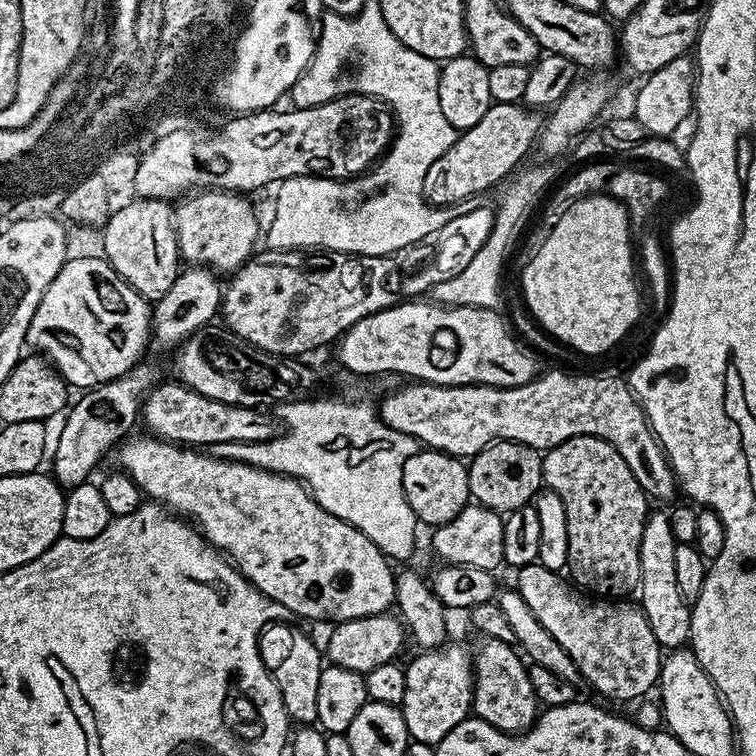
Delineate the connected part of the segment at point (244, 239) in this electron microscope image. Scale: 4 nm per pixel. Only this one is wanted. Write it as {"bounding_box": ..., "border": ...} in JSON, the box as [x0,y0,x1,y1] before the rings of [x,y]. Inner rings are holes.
{"bounding_box":[174,190,262,274],"border":[[[200,190],[185,195],[179,201],[181,204],[174,208],[181,257],[189,265],[211,268],[220,274],[234,273],[251,260],[258,248],[256,239],[262,236],[262,220],[260,224],[248,200],[251,199],[247,195],[219,190]]]}

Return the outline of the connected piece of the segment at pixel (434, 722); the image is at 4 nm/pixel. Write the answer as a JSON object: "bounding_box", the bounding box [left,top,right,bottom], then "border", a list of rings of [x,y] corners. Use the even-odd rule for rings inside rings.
{"bounding_box":[402,642,472,746],"border":[[[448,642],[439,649],[438,655],[440,655],[440,660],[434,661],[433,664],[424,660],[421,664],[414,665],[413,668],[410,666],[404,668],[406,694],[404,695],[402,711],[406,730],[412,740],[433,746],[440,744],[442,738],[446,738],[446,734],[450,734],[450,730],[454,730],[454,726],[469,719],[472,707],[472,658],[469,649],[464,649],[460,644]]]}

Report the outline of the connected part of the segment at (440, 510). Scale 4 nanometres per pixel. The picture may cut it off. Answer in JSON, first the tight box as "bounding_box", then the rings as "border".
{"bounding_box":[402,450,470,526],"border":[[[418,450],[406,458],[406,466],[402,466],[402,490],[406,494],[406,502],[410,502],[410,510],[414,510],[421,525],[439,526],[450,522],[458,518],[458,514],[470,503],[465,461],[447,456],[445,452]]]}

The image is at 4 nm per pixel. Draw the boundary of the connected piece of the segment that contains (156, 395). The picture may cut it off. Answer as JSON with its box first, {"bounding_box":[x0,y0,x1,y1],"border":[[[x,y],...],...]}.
{"bounding_box":[142,383,279,448],"border":[[[157,383],[142,401],[142,424],[149,428],[145,429],[153,437],[181,446],[212,448],[218,444],[266,441],[279,433],[278,420],[273,413],[224,404],[192,391],[185,384],[171,383]]]}

